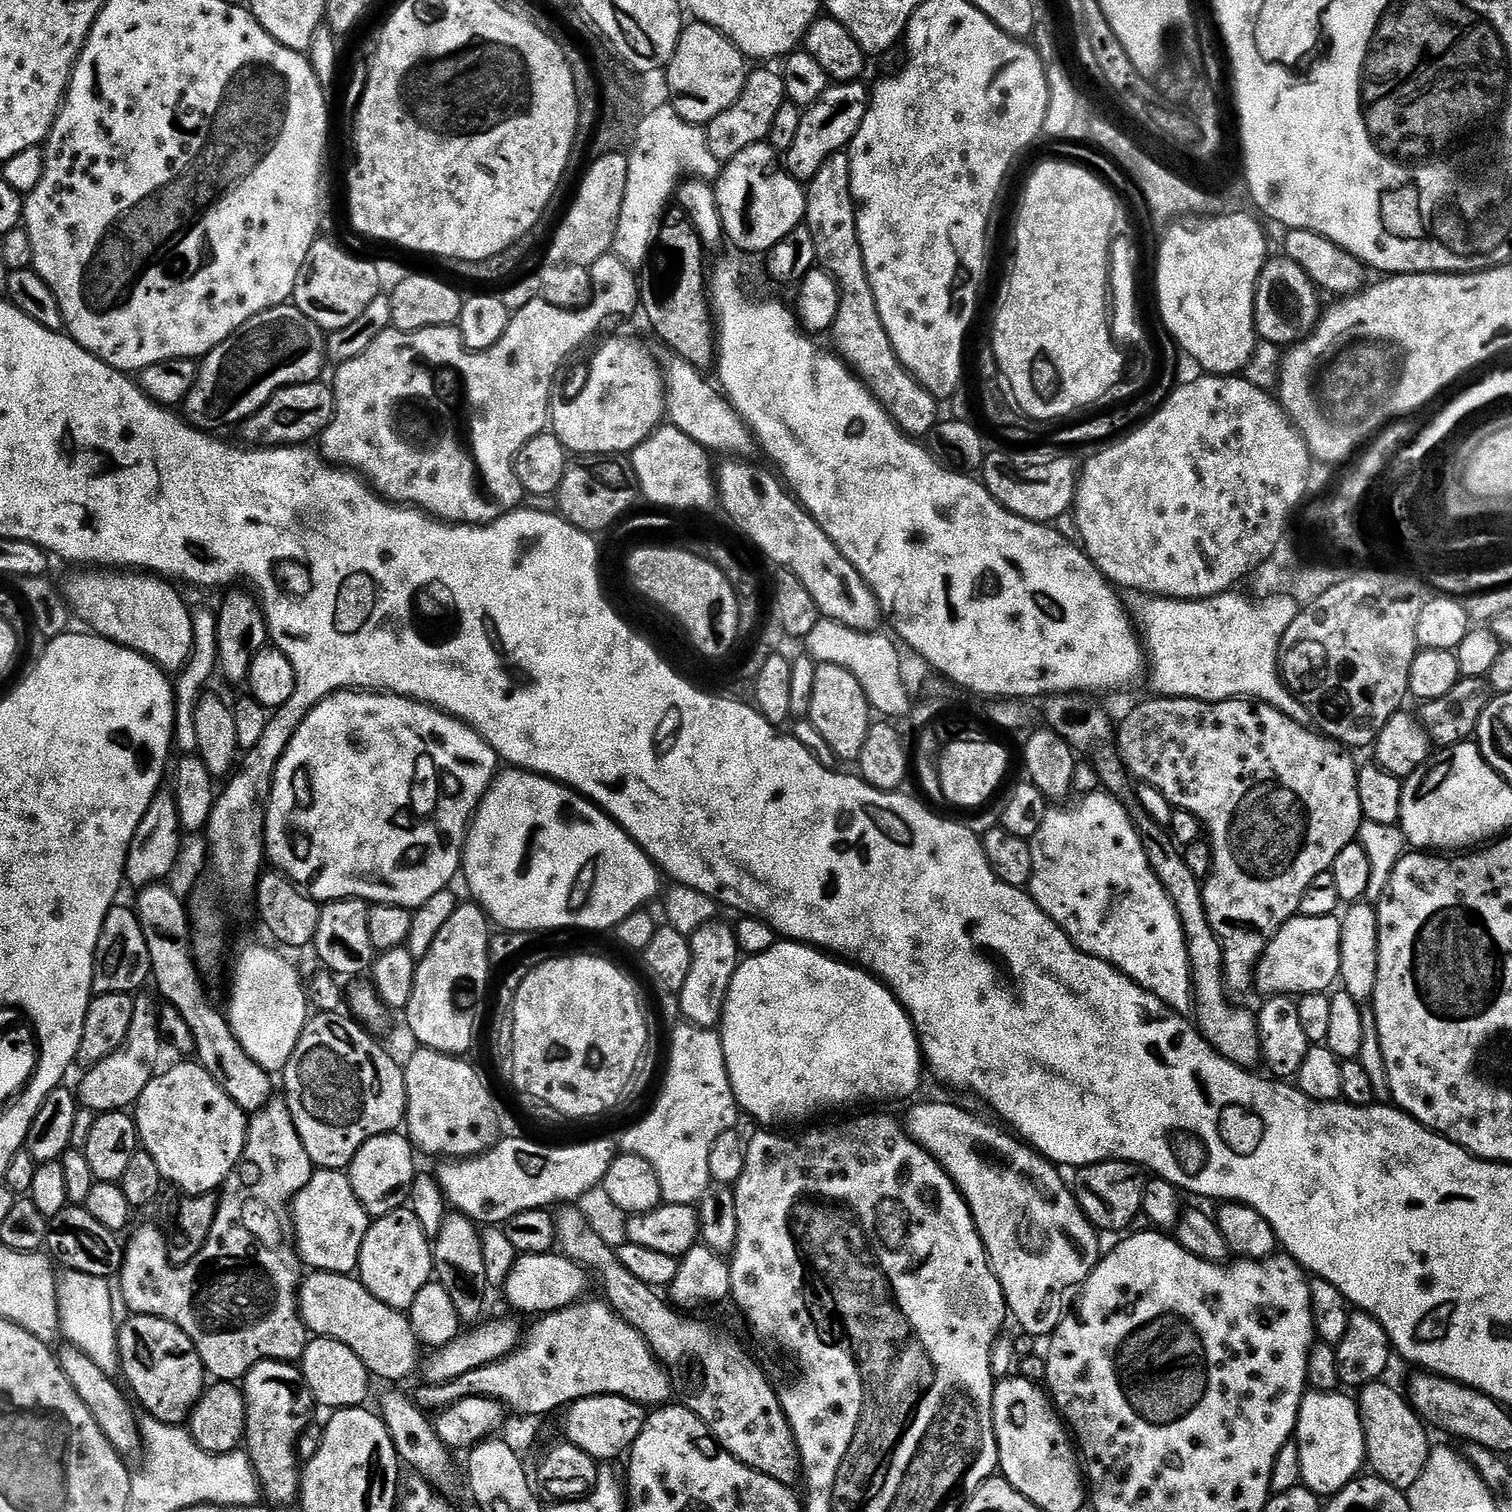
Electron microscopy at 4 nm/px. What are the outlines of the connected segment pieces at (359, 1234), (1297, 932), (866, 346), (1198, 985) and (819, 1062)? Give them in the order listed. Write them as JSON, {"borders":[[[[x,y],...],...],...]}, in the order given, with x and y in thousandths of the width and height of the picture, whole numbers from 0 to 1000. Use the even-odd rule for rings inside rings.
{"borders":[[[[225,774],[207,774],[204,783],[192,796],[197,831],[206,840],[233,843],[238,835],[239,821],[245,812],[243,802],[237,795],[229,777]]],[[[856,605],[851,608],[845,616],[840,620],[834,631],[830,642],[830,655],[834,656],[834,659],[854,659],[859,660],[866,656],[878,657],[886,649],[886,637],[888,636],[888,612],[887,606],[880,606],[861,606]]],[[[551,102],[536,120],[534,125],[534,144],[533,153],[537,157],[537,162],[540,166],[540,175],[549,181],[556,190],[556,202],[553,212],[550,214],[549,223],[553,228],[559,241],[571,251],[571,255],[577,259],[577,263],[584,269],[590,275],[590,278],[598,285],[599,288],[611,290],[614,285],[620,282],[619,269],[620,265],[598,244],[598,240],[593,235],[591,229],[586,221],[586,216],[583,216],[583,210],[581,208],[581,202],[578,200],[578,192],[575,192],[575,187],[573,181],[573,176],[570,171],[570,163],[566,151],[566,134],[563,132],[563,121],[561,114],[562,109],[560,103]]],[[[757,538],[753,540],[753,547],[754,549],[754,554],[757,558],[757,562],[758,562],[758,566],[761,567],[761,571],[763,575],[763,578],[766,578],[766,581],[769,583],[771,591],[774,591],[774,594],[776,597],[776,599],[780,605],[783,620],[786,624],[786,636],[788,640],[788,658],[790,659],[790,677],[792,678],[797,688],[802,691],[802,696],[806,696],[808,698],[810,698],[813,702],[818,704],[819,706],[824,706],[826,708],[830,707],[830,704],[831,703],[833,704],[835,701],[832,672],[830,669],[825,669],[823,667],[817,667],[817,665],[812,662],[813,656],[810,648],[808,626],[807,625],[806,620],[804,619],[803,615],[801,614],[801,608],[800,608],[798,606],[794,604],[796,604],[796,602],[796,589],[794,583],[793,581],[791,583],[791,579],[788,577],[788,573],[783,569],[782,566],[778,562],[778,559],[776,558],[776,554],[773,552],[769,547],[765,546],[761,540]],[[786,589],[788,589],[788,601],[792,603],[792,606],[788,606],[788,604],[786,604],[786,598],[783,596],[783,590]]],[[[513,623],[511,627],[501,632],[490,634],[485,647],[479,659],[479,669],[475,678],[478,694],[480,700],[480,708],[487,724],[487,729],[501,741],[503,745],[516,745],[524,743],[526,741],[534,741],[536,738],[542,738],[544,735],[553,735],[555,733],[561,733],[563,730],[569,730],[571,728],[598,728],[608,720],[608,704],[610,706],[610,694],[606,679],[601,672],[601,669],[593,661],[587,651],[583,649],[577,644],[536,624],[528,623]]]]}

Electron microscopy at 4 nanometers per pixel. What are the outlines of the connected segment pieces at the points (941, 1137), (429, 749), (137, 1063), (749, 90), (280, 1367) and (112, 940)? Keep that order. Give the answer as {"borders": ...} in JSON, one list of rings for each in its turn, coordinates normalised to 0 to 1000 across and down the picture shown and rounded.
{"borders":[[[[611,729],[603,732],[601,735],[599,748],[624,772],[643,801],[646,813],[648,814],[651,826],[653,828],[653,834],[664,854],[669,872],[672,872],[675,879],[682,884],[695,884],[705,870],[704,856],[708,852],[712,853],[716,850],[729,830],[728,818],[715,800],[710,786],[701,781],[699,771],[691,767],[671,751],[661,749],[657,744],[626,729]]],[[[231,456],[229,458],[222,458],[220,460],[217,460],[210,467],[208,467],[208,470],[205,470],[205,472],[200,478],[200,480],[197,480],[197,483],[194,485],[194,488],[192,491],[192,493],[187,499],[187,501],[183,507],[183,514],[180,518],[180,526],[177,528],[177,538],[176,538],[176,546],[175,547],[175,560],[176,562],[177,568],[180,569],[179,573],[185,575],[193,583],[194,585],[198,586],[200,589],[203,590],[207,595],[212,599],[218,598],[220,595],[240,595],[246,599],[259,599],[261,601],[271,601],[276,601],[282,597],[284,597],[284,594],[287,594],[287,591],[294,589],[297,587],[296,585],[299,581],[302,581],[303,577],[306,574],[306,567],[307,565],[307,555],[310,554],[310,546],[312,544],[312,540],[315,538],[315,535],[317,534],[317,530],[325,521],[326,516],[329,513],[329,501],[326,495],[316,486],[310,479],[306,479],[304,476],[301,476],[299,474],[296,474],[294,471],[290,468],[285,468],[284,466],[278,466],[276,463],[272,463],[268,460],[261,460],[255,458],[247,458],[245,456]]],[[[95,658],[89,659],[89,676],[86,676],[86,684],[82,691],[75,697],[60,704],[56,708],[58,710],[53,714],[52,729],[55,732],[61,733],[64,737],[87,733],[104,708],[103,700],[106,698],[106,690],[107,691],[107,675],[104,667],[103,669],[104,659]]],[[[503,44],[501,46],[495,47],[495,53],[492,56],[491,62],[483,73],[478,73],[475,78],[472,78],[467,83],[467,94],[468,95],[470,102],[477,107],[484,106],[493,97],[505,95],[509,89],[509,83],[512,83],[512,77],[515,73],[520,68],[519,63],[519,52],[515,47],[510,48],[510,44]]],[[[174,899],[164,907],[160,913],[160,920],[164,931],[163,960],[169,971],[174,989],[183,995],[195,995],[200,981],[200,968],[196,966],[196,954],[208,932],[206,920],[201,913],[201,908],[193,901]]],[[[75,599],[67,612],[66,622],[63,626],[63,644],[61,647],[63,658],[90,657],[95,650],[101,648],[99,626],[97,626],[97,618],[93,612],[93,606],[87,600]]]]}

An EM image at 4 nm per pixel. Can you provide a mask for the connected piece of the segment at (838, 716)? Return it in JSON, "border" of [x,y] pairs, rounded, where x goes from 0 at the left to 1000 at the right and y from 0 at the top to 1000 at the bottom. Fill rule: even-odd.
{"border":[[[540,439],[538,458],[536,459],[533,474],[554,501],[559,500],[560,502],[565,503],[571,495],[571,491],[574,490],[574,478],[578,474],[578,469],[574,465],[574,460],[561,443],[554,439]]]}

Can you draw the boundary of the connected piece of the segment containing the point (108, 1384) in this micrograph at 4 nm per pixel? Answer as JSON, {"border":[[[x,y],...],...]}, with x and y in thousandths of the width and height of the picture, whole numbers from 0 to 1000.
{"border":[[[43,890],[42,892],[39,892],[38,899],[44,911],[46,911],[49,919],[52,919],[52,925],[57,927],[60,935],[62,935],[62,940],[65,940],[67,948],[70,948],[75,959],[83,964],[87,964],[89,960],[91,962],[94,958],[91,934],[88,927],[83,923],[83,919],[81,917],[79,919],[75,911],[67,909],[67,905],[60,901],[60,898],[57,898],[57,896],[54,896],[52,892]]]}

